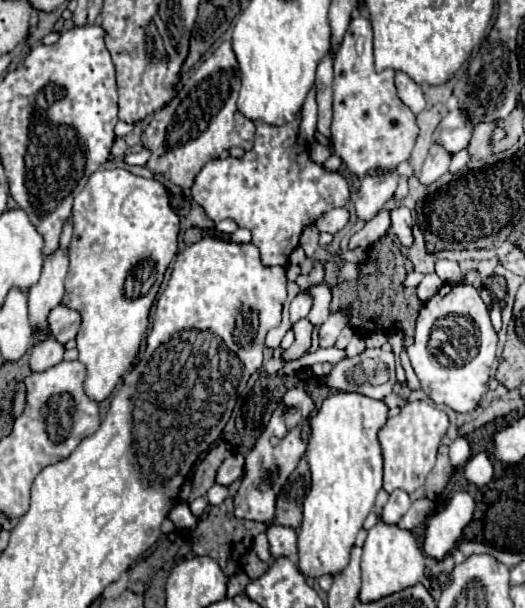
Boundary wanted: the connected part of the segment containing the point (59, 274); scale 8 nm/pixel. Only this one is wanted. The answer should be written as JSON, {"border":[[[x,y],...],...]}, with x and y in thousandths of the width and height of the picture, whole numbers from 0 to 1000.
{"border":[[[114,405],[88,421],[76,461],[57,474],[57,530],[65,539],[88,533],[91,513],[118,497],[122,457],[130,447],[130,418]]]}

